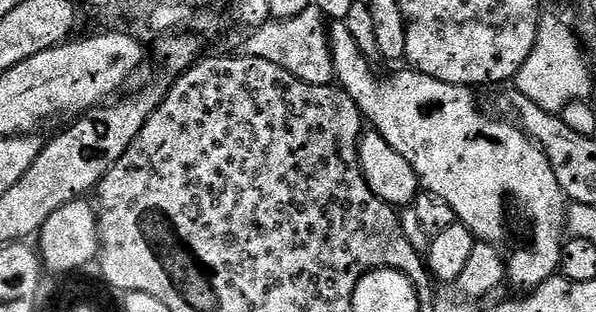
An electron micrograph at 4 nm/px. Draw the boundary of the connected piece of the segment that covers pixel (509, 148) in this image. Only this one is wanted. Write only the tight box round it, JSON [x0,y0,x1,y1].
[327,21,566,289]

